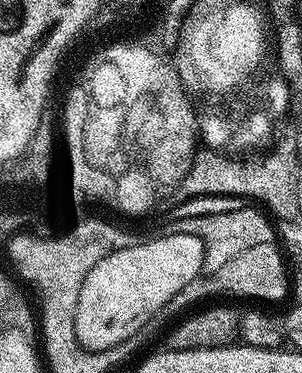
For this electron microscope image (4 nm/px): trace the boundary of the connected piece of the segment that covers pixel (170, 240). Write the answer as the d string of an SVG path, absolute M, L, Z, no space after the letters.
M169 231L168 236L156 236L153 240L144 240L141 244L132 244L129 246L122 246L116 252L112 252L106 258L102 258L98 261L93 268L88 269L86 274L86 282L82 282L82 290L78 290L78 306L76 307L76 313L74 314L74 330L76 331L76 337L80 346L87 350L87 352L101 352L102 350L110 350L114 346L118 346L122 342L139 337L140 331L183 290L184 287L191 285L195 281L196 277L200 275L202 270L202 258L203 258L203 244L199 238L194 234L182 234L181 232Z

